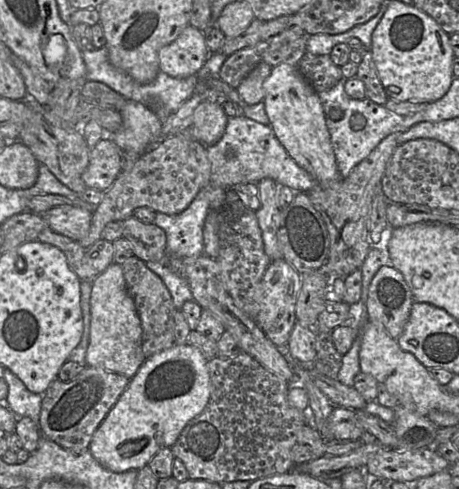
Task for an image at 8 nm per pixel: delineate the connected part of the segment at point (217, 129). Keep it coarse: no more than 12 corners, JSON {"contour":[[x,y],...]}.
{"contour":[[204,99],[194,110],[191,136],[205,146],[222,138],[228,119]]}

